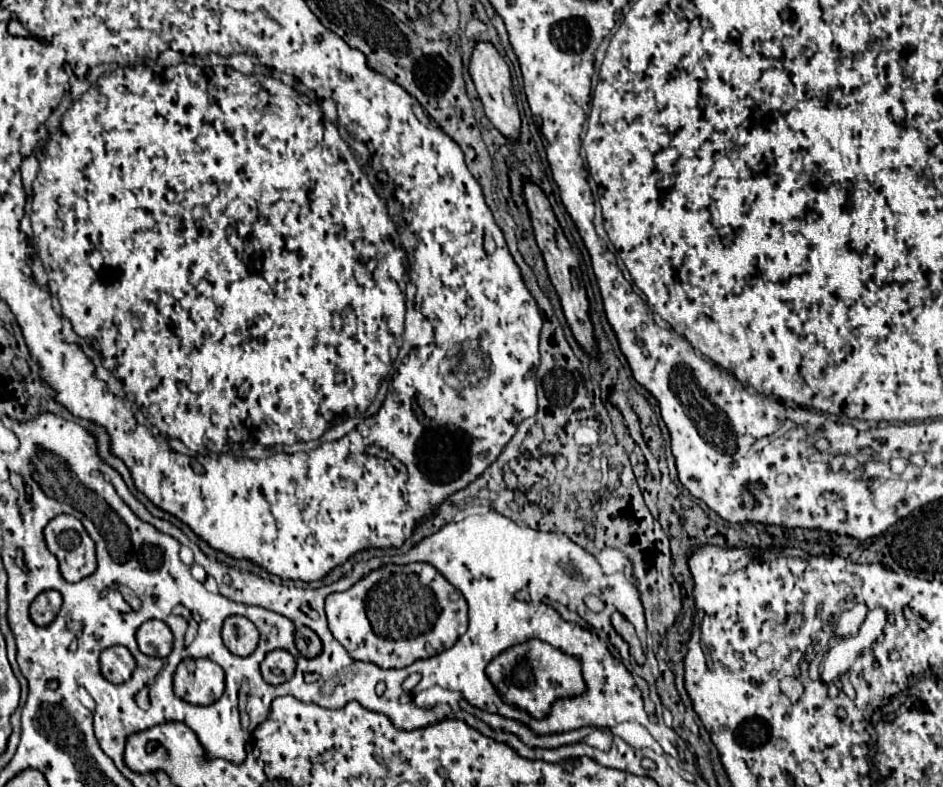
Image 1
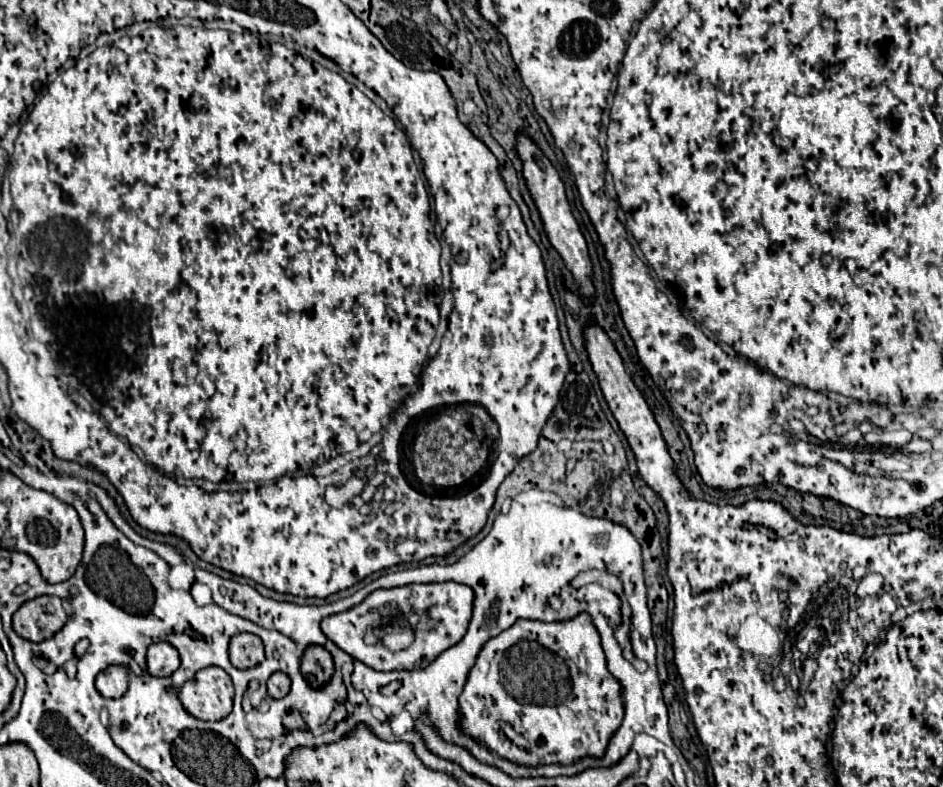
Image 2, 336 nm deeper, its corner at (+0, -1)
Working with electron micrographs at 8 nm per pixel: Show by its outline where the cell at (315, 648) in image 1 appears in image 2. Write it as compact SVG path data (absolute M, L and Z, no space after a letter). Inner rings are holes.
M309 646L301 660L303 678L311 688L325 686L333 676L333 658L323 646Z

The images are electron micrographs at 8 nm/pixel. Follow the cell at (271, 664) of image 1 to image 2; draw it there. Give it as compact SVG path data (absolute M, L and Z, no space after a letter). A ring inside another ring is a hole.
M275 672L267 680L267 694L271 698L285 698L289 694L289 686L291 686L289 676L283 674L283 672Z

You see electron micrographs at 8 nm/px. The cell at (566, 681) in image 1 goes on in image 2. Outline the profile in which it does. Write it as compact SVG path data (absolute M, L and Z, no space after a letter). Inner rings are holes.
M581 612L565 622L517 620L509 630L487 640L479 650L463 694L459 696L459 730L511 762L549 762L567 766L585 756L599 758L605 754L615 728L619 728L619 724L623 722L625 706L621 694L623 688L619 680L607 670L601 636L587 612ZM521 640L537 640L545 648L565 658L573 680L569 700L559 706L525 706L503 690L499 678L499 662L503 660L505 650ZM501 722L507 722L515 732L523 734L529 740L533 754L517 748L501 730Z

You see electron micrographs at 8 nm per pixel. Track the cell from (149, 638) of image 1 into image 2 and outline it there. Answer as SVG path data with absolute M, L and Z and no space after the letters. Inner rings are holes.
M155 642L147 650L147 672L151 676L171 676L179 668L179 654L169 642Z

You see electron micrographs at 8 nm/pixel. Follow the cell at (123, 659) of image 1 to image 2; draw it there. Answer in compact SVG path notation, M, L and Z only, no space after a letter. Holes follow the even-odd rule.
M109 666L97 674L95 686L105 698L121 698L127 692L127 670L123 666Z

